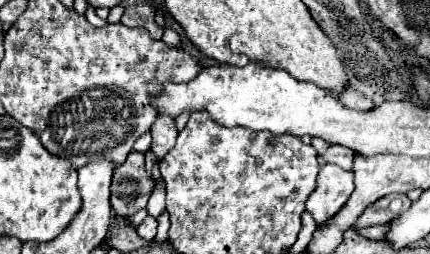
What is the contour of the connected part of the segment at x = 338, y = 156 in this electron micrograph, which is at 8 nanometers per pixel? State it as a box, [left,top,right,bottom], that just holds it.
[312,138,354,170]

